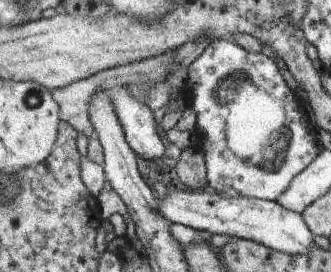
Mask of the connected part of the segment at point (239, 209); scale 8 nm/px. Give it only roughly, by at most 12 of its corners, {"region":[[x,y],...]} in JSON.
{"region":[[175,187],[171,222],[289,255],[314,245],[301,214],[275,201]]}

